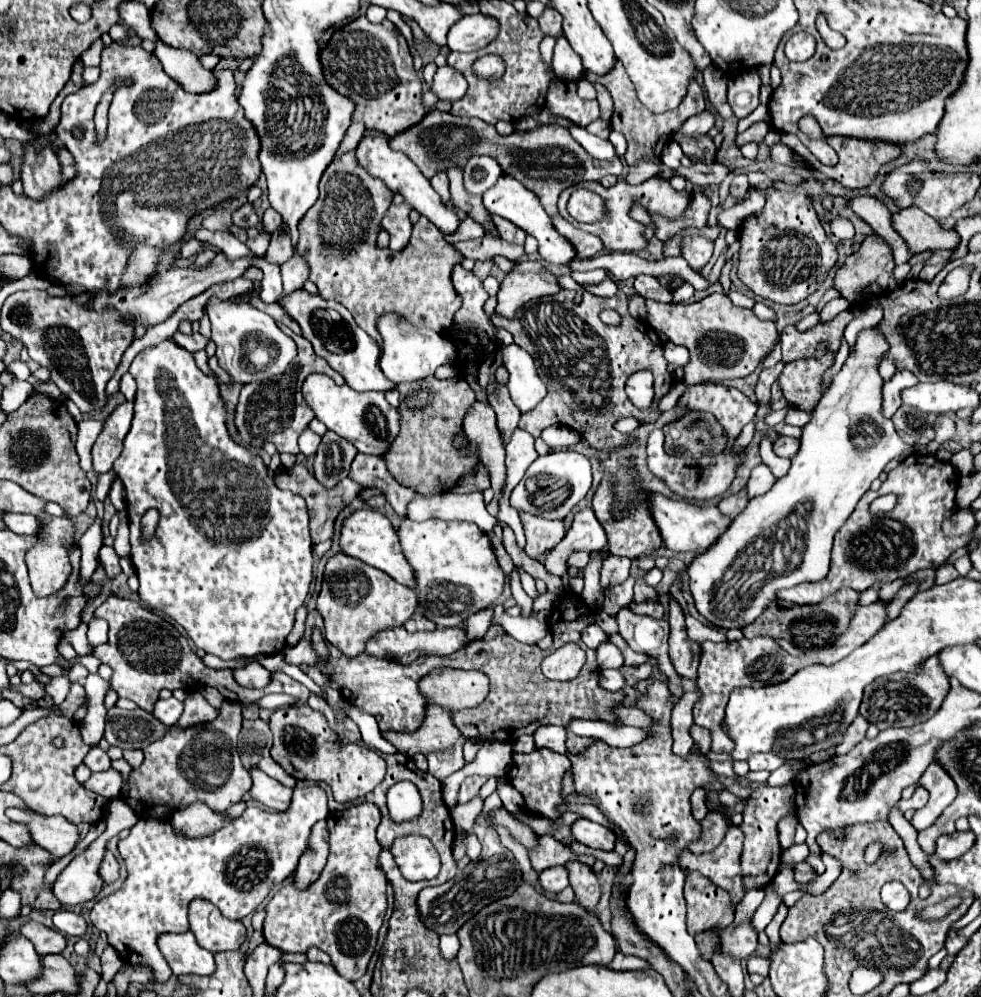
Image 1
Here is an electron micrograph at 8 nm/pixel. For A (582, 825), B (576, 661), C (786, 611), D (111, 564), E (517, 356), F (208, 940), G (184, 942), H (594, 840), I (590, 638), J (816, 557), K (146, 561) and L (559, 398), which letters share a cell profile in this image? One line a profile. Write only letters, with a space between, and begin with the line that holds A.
A H
B
C
D
E
F
G
I
J
K
L

